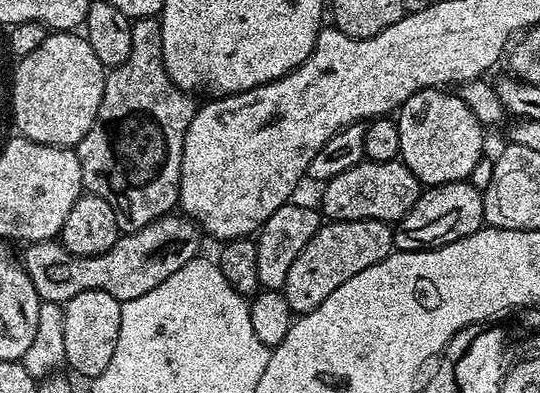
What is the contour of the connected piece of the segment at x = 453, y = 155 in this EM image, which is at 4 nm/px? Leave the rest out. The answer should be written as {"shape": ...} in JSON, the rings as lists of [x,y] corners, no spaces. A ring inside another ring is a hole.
{"shape":[[[435,88],[416,90],[397,112],[401,134],[400,157],[423,186],[467,180],[473,166],[477,166],[477,162],[485,156],[484,125],[479,123],[470,106],[458,94],[439,91]]]}

